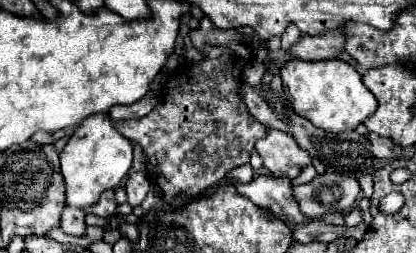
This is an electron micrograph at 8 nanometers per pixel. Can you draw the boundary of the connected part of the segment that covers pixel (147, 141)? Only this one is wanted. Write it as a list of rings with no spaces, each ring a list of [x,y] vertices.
[[[207,17],[189,36],[193,46],[203,53],[203,61],[189,65],[189,73],[179,83],[172,76],[161,103],[149,115],[115,123],[115,129],[123,137],[143,147],[149,179],[159,187],[163,203],[173,203],[181,195],[201,195],[223,181],[231,169],[249,163],[255,141],[267,131],[265,125],[247,115],[247,107],[237,93],[243,67],[251,61],[253,53],[241,41],[243,37],[237,31],[217,29]]]

